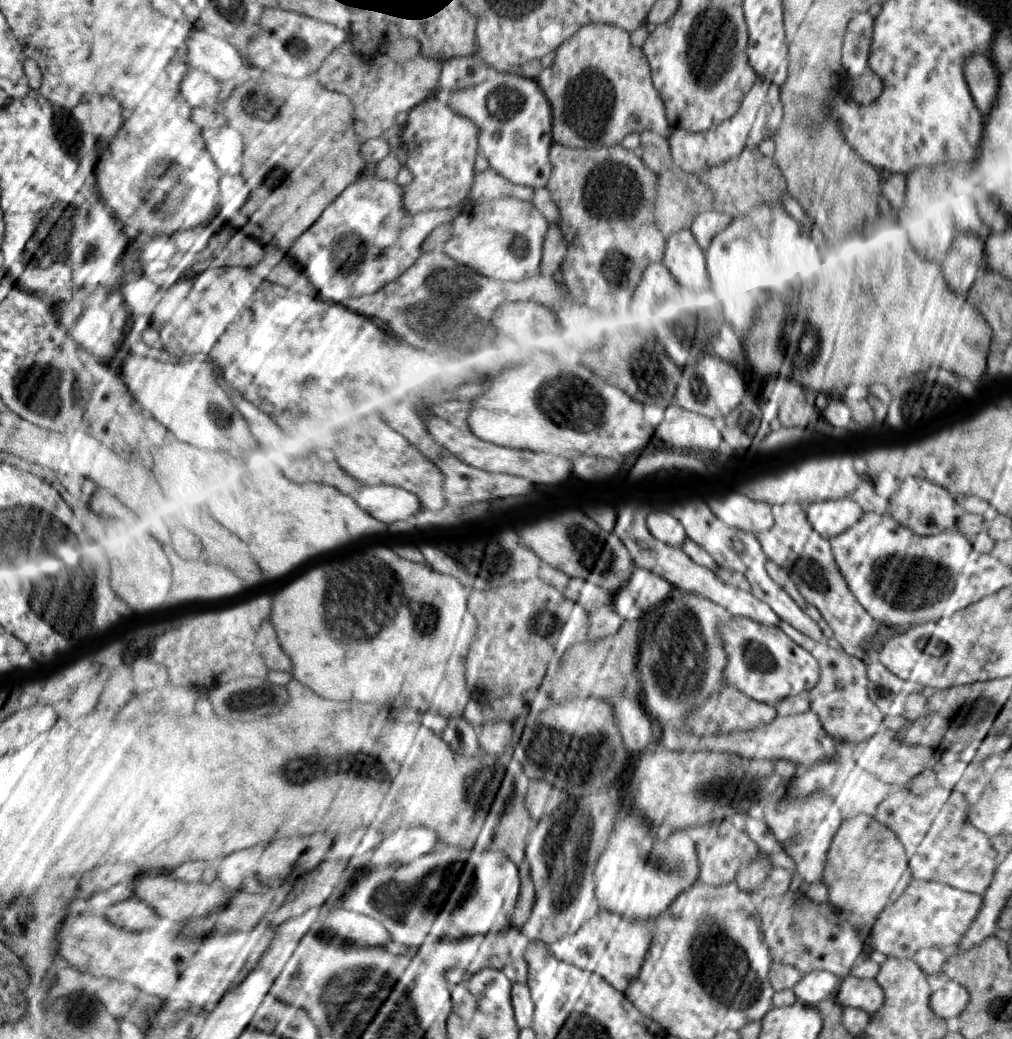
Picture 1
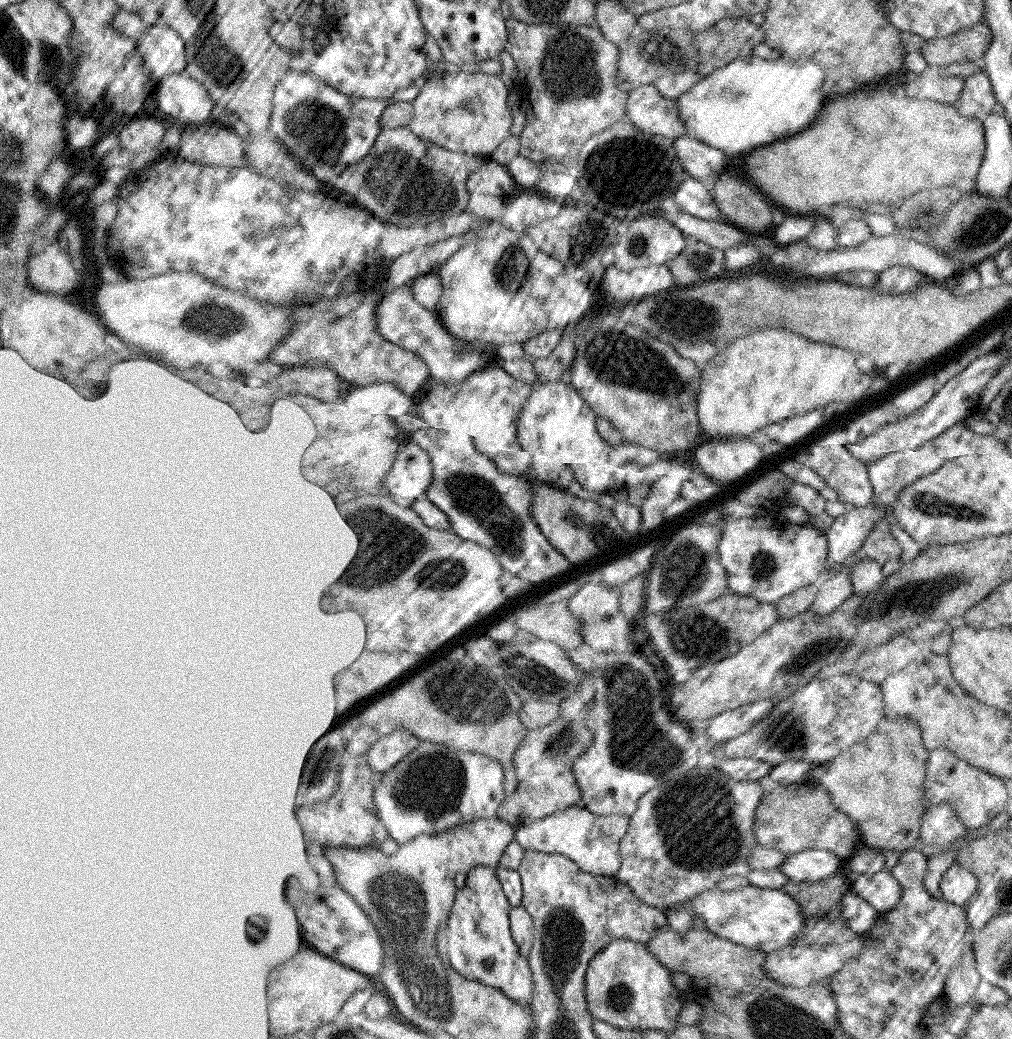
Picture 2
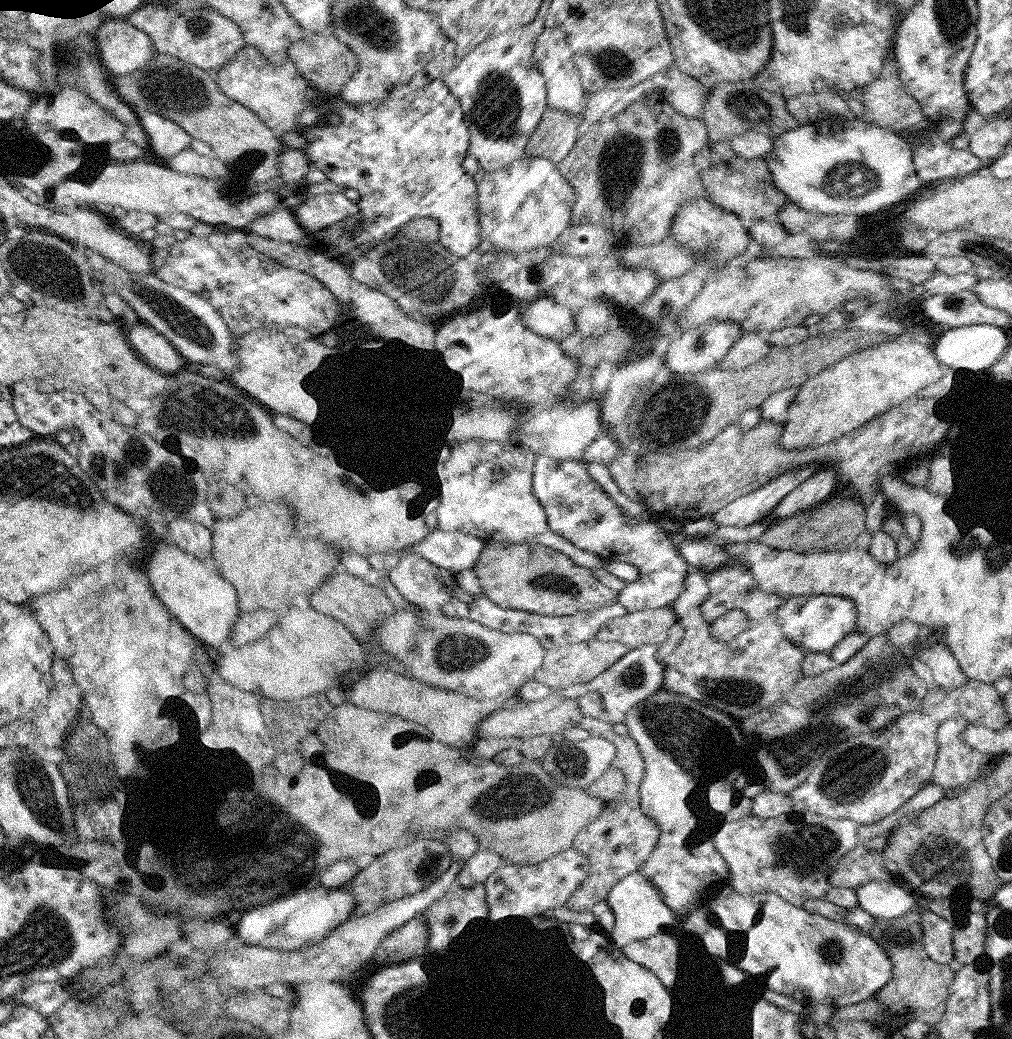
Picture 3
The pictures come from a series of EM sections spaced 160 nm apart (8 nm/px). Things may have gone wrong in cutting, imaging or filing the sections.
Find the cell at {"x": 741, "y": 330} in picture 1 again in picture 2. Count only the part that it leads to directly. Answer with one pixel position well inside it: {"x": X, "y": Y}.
{"x": 702, "y": 162}

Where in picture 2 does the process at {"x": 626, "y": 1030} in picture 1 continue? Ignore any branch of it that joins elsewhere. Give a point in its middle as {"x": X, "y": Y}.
{"x": 572, "y": 916}

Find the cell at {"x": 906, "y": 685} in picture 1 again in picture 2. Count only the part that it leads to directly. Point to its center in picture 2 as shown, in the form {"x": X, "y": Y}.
{"x": 879, "y": 546}

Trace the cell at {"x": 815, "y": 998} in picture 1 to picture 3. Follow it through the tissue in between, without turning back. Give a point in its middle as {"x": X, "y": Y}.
{"x": 882, "y": 900}

